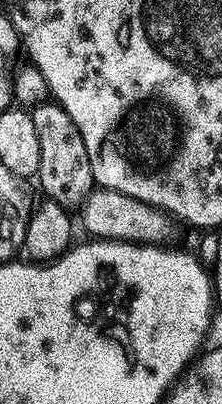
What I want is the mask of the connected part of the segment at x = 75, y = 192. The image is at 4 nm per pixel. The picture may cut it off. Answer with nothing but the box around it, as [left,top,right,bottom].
[31,100,95,208]

